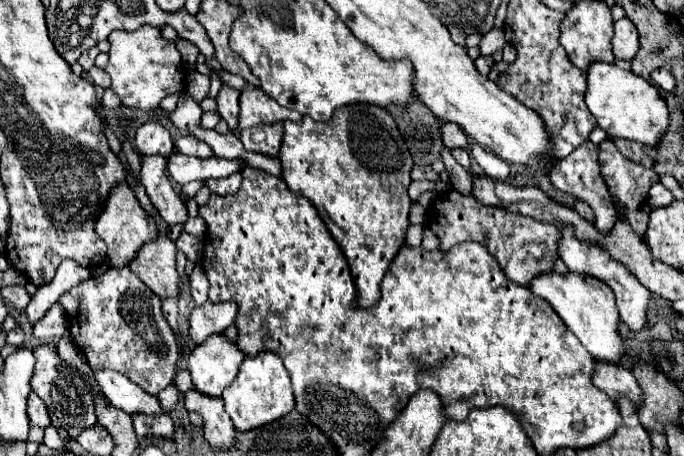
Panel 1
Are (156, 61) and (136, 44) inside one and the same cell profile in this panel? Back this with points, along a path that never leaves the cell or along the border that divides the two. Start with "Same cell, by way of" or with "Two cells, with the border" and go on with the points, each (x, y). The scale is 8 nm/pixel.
Same cell, by way of (155, 56), (139, 56)

